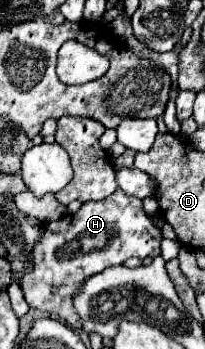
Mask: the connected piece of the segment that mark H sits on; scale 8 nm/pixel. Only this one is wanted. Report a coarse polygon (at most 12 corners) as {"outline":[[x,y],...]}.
{"outline":[[119,189],[47,223],[17,283],[33,309],[81,323],[89,275],[161,253],[143,201]]}

